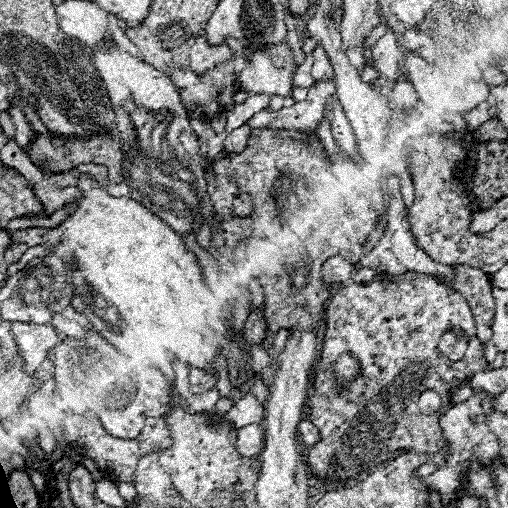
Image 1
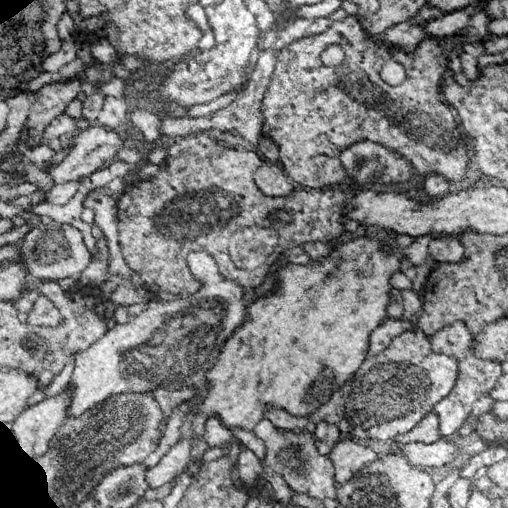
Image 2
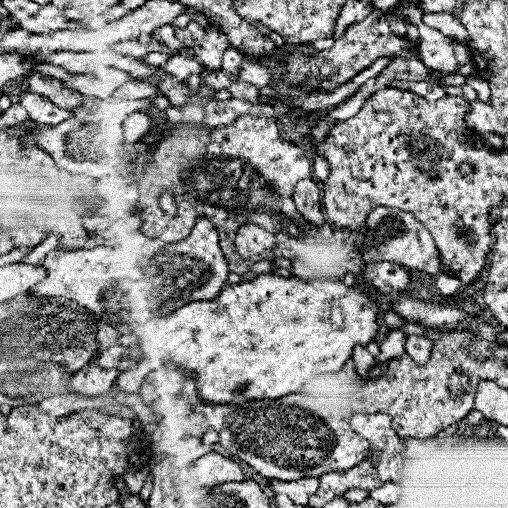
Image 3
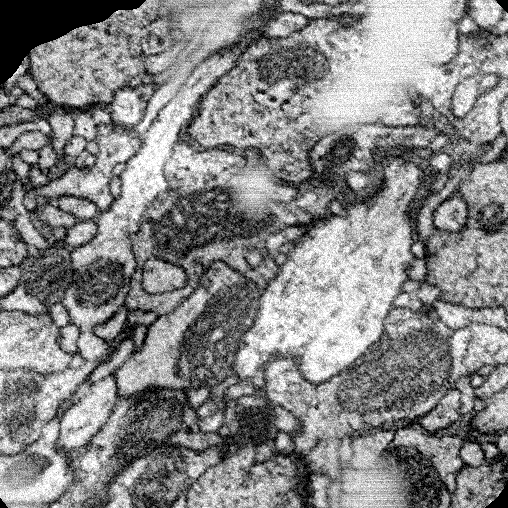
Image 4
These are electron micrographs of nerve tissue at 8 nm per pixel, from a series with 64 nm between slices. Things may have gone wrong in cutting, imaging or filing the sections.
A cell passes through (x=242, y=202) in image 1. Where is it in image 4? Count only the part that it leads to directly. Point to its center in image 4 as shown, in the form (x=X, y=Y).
(x=195, y=345)

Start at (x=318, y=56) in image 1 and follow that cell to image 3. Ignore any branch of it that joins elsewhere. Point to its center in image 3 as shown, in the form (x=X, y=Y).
(x=133, y=91)

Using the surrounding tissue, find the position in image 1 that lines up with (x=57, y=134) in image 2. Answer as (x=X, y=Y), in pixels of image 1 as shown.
(x=384, y=73)

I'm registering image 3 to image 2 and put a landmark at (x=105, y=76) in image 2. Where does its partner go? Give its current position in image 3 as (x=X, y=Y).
(x=224, y=17)

